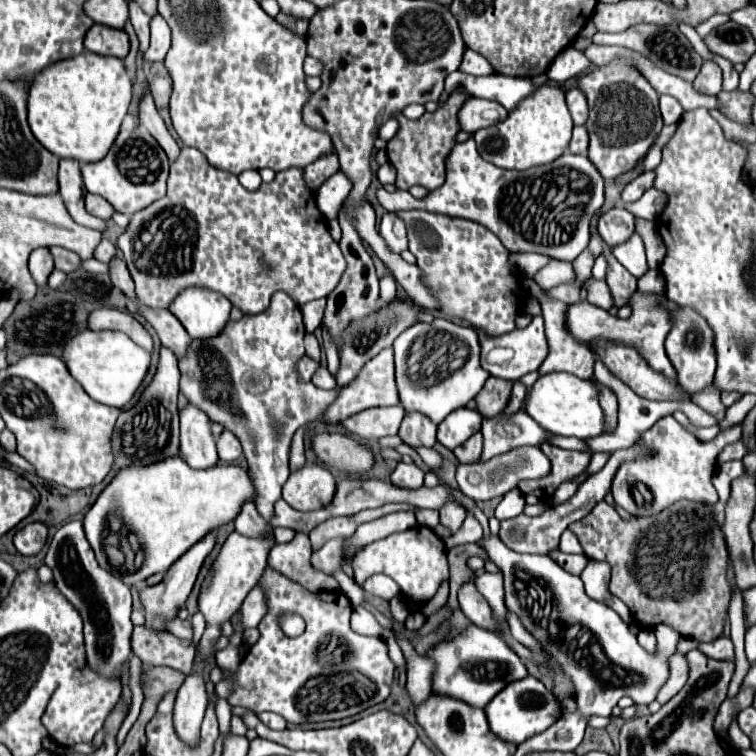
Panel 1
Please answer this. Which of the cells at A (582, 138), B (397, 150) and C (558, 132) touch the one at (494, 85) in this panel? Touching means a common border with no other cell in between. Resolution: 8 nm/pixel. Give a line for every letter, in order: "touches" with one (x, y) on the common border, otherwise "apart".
A: apart
B: touches (463, 89)
C: touches (524, 100)

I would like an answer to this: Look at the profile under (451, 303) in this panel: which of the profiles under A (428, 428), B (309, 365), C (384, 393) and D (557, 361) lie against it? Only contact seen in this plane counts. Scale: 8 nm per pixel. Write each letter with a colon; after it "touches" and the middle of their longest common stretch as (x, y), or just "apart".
A: apart
B: apart
C: apart
D: touches (525, 289)

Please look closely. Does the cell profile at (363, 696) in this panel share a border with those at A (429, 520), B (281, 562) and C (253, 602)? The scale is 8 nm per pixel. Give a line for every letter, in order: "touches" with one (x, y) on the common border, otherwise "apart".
A: apart
B: touches (299, 582)
C: touches (265, 603)

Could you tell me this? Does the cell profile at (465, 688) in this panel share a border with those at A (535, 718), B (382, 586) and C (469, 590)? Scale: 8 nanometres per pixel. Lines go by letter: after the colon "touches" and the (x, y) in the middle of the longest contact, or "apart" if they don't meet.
A: touches (504, 688)
B: apart
C: touches (483, 627)

